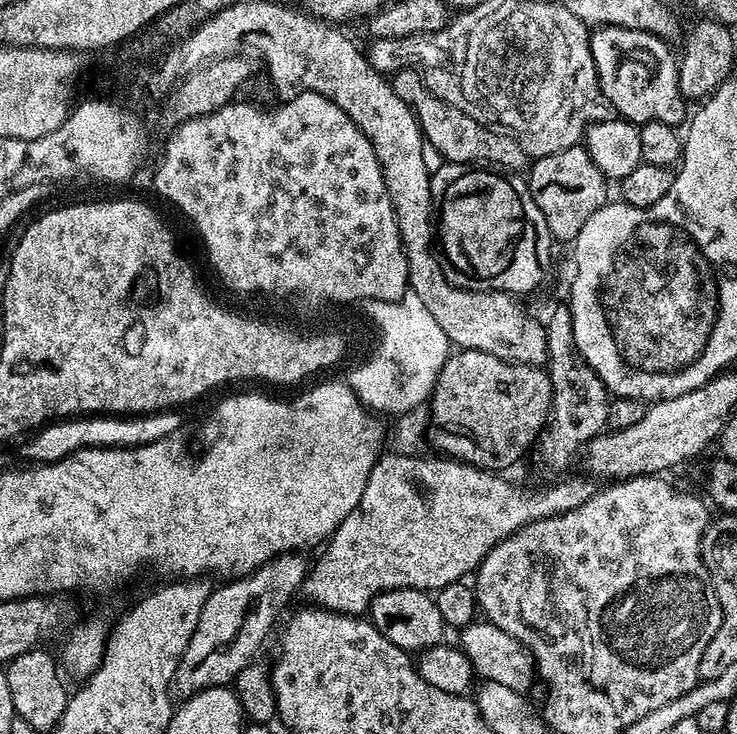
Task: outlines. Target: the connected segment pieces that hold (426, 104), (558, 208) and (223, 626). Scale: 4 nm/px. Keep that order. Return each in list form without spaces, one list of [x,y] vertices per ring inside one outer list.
[[[406,71],[399,73],[400,84],[395,85],[398,98],[405,100],[412,108],[412,112],[420,122],[420,131],[424,133],[425,141],[435,144],[445,161],[453,164],[487,162],[489,165],[499,166],[504,170],[520,170],[520,167],[523,169],[529,163],[530,157],[511,135],[500,130],[493,130],[488,124],[480,123],[467,112],[458,110],[441,100],[429,91],[419,71]]]
[[[583,146],[558,150],[556,154],[533,159],[526,179],[538,210],[542,210],[542,218],[546,218],[548,231],[557,241],[575,241],[582,226],[590,222],[590,214],[597,212],[609,199],[609,185]]]
[[[294,552],[273,556],[255,572],[229,579],[221,583],[224,584],[221,588],[213,587],[172,679],[177,697],[187,698],[203,688],[227,685],[235,681],[237,673],[253,661],[255,656],[252,655],[263,646],[280,607],[287,602],[288,596],[301,589],[304,579],[308,577],[310,564],[302,557]]]

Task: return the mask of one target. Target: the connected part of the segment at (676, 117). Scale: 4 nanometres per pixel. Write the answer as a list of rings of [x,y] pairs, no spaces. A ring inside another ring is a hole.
[[[609,24],[597,27],[591,33],[591,42],[600,88],[604,93],[604,98],[614,107],[615,113],[638,126],[648,121],[660,121],[677,127],[685,121],[688,114],[686,105],[688,104],[680,93],[678,60],[676,56],[672,57],[672,52],[668,49],[669,41],[667,39],[642,30],[619,28]]]

